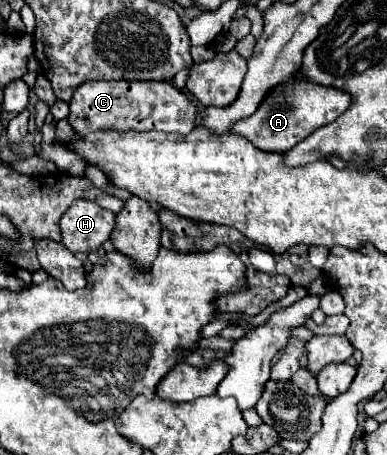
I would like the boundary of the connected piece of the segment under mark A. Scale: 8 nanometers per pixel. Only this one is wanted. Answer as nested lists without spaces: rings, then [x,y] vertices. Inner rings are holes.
[[[295,76],[287,84],[273,88],[251,118],[245,118],[233,124],[233,132],[239,136],[245,136],[251,144],[255,144],[265,152],[281,154],[293,148],[297,140],[303,140],[305,136],[309,136],[313,128],[333,122],[341,112],[349,108],[349,104],[351,104],[351,98],[345,92],[339,92],[335,88],[323,88],[319,84],[311,84]]]

